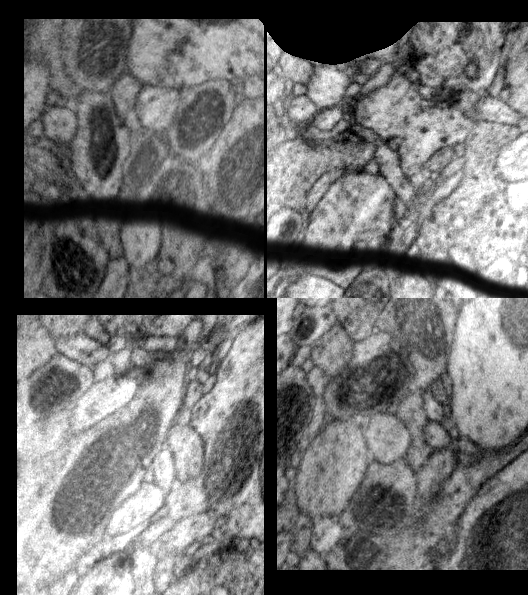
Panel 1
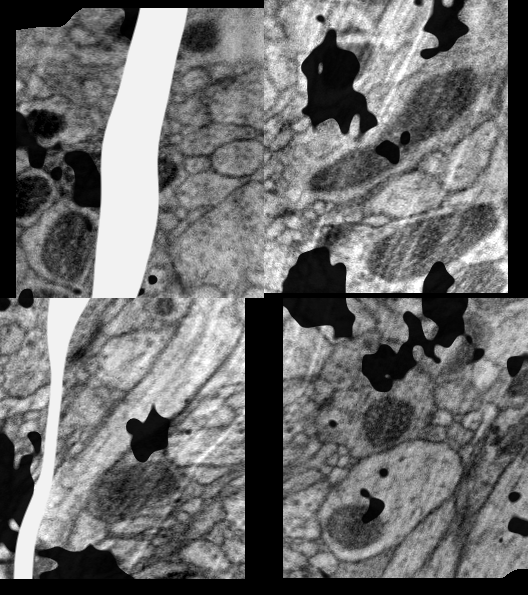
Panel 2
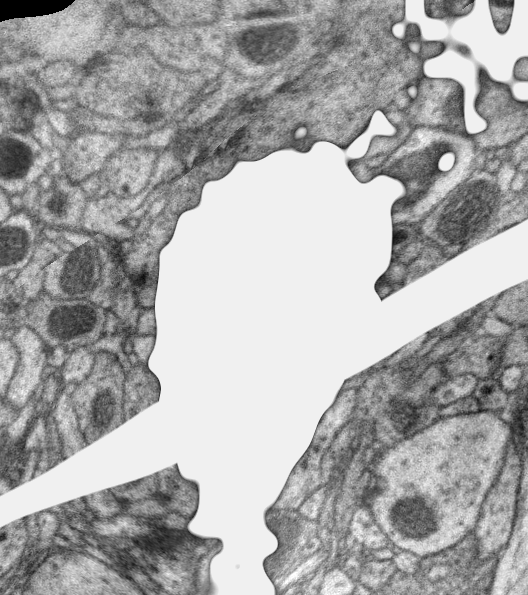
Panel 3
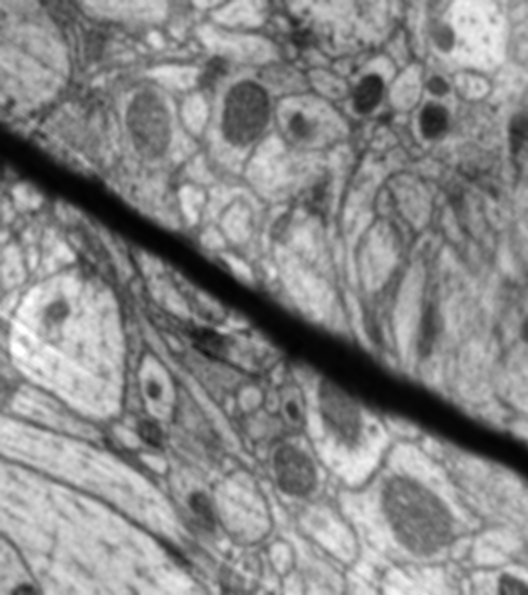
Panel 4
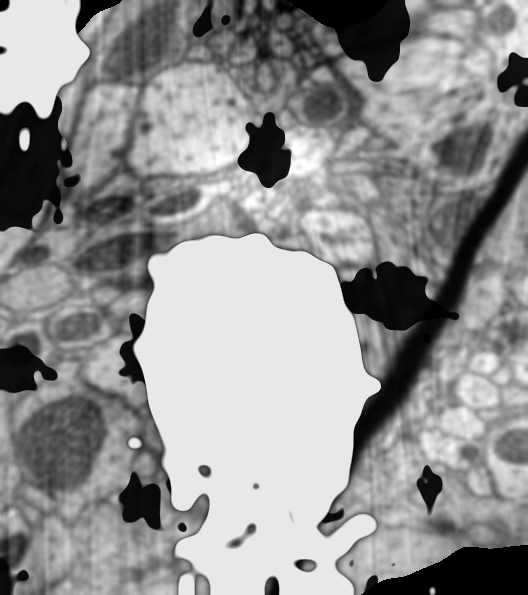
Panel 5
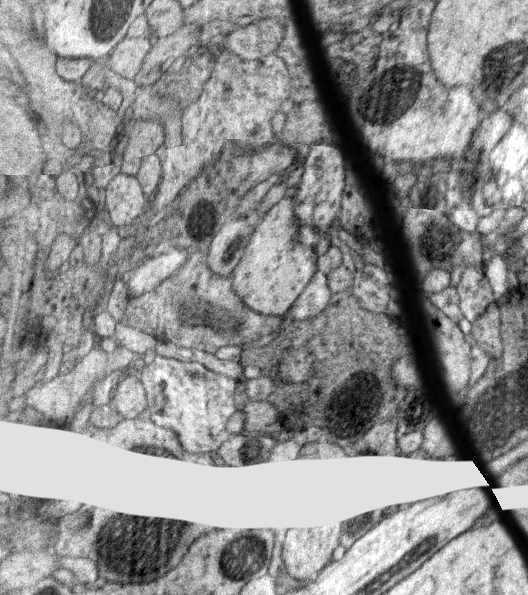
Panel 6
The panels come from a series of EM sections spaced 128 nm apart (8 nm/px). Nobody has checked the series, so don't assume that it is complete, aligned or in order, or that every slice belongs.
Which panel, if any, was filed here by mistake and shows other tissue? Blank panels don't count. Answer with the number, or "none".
none

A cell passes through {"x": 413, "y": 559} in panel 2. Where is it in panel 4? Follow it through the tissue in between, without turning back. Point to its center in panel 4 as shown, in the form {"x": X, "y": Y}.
{"x": 30, "y": 404}

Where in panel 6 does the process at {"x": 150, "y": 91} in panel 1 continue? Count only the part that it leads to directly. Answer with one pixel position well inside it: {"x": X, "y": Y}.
{"x": 128, "y": 58}

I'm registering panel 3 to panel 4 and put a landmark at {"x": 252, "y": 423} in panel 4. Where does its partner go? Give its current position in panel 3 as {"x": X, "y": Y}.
{"x": 424, "y": 263}

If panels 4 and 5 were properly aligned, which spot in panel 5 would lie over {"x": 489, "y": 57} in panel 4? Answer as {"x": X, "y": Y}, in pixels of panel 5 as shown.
{"x": 508, "y": 491}

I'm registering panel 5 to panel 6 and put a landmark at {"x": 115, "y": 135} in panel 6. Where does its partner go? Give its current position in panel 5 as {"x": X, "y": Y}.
{"x": 398, "y": 448}

